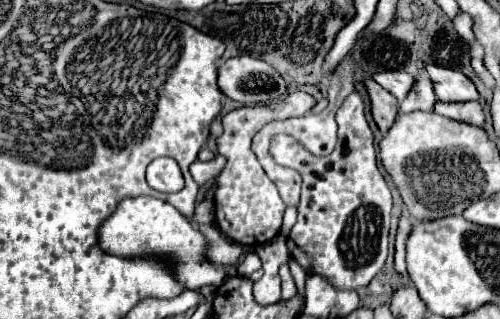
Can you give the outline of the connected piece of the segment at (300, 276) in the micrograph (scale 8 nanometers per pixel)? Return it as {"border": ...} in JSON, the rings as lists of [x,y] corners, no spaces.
{"border":[[[292,257],[288,261],[288,266],[295,280],[298,293],[305,299],[306,272]]]}

